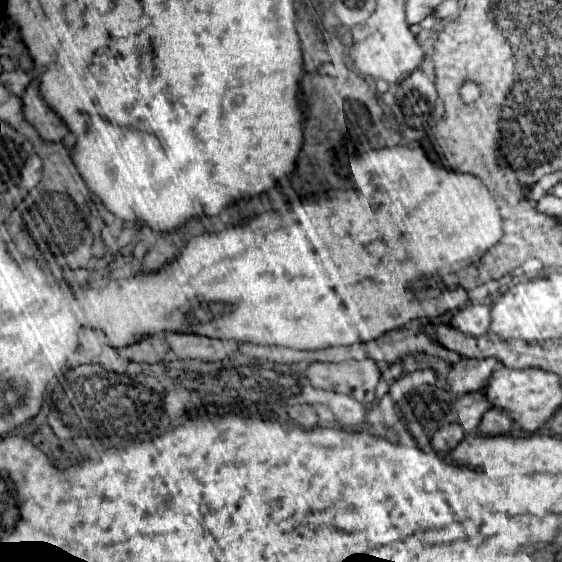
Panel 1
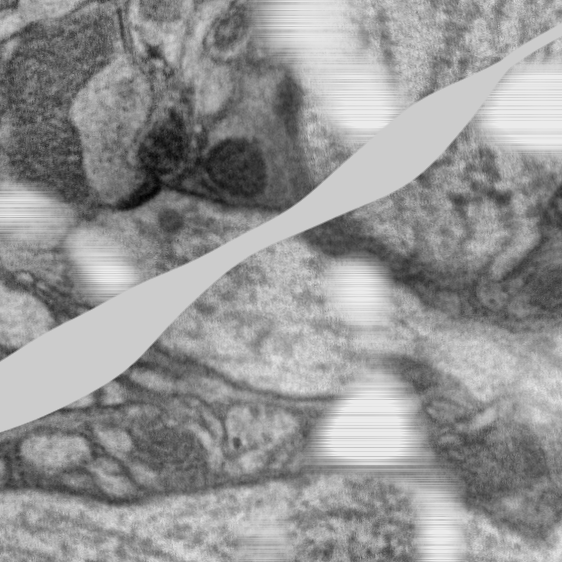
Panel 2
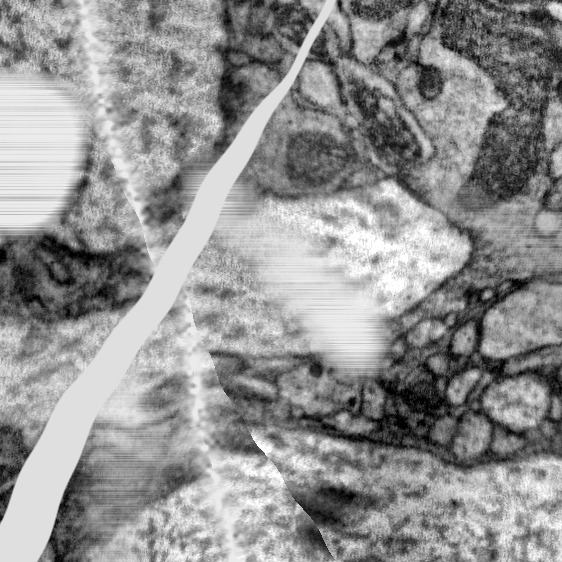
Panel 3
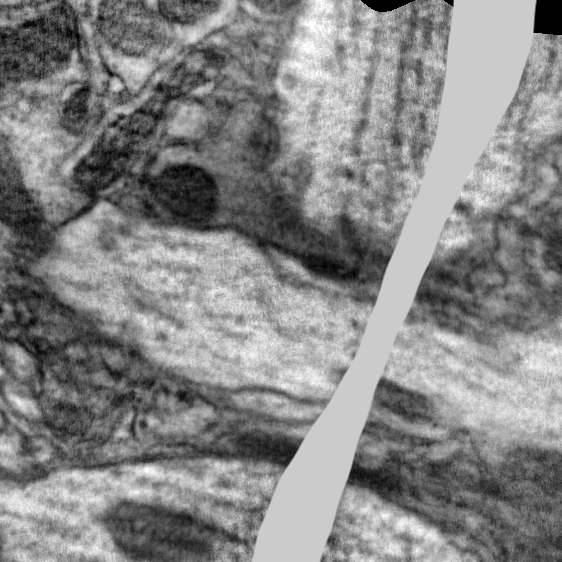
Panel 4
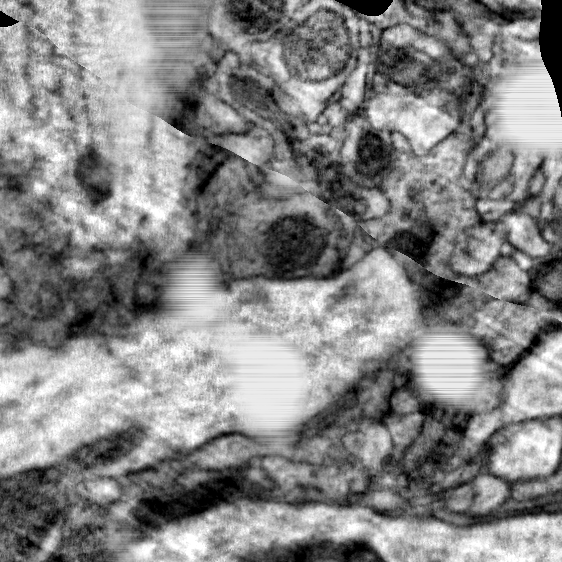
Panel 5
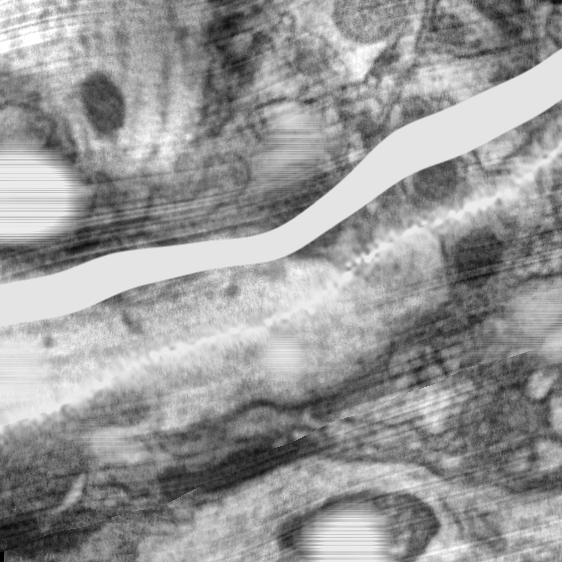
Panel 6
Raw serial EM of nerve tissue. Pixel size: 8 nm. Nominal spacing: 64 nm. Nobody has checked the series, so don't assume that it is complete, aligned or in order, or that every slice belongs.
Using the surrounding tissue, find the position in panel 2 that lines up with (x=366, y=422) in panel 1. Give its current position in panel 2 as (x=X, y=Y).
(x=234, y=473)

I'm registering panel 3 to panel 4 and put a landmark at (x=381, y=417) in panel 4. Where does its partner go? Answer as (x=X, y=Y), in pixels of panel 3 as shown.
(x=177, y=414)

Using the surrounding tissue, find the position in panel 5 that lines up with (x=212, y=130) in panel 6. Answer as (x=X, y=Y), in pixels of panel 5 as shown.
(x=198, y=185)

